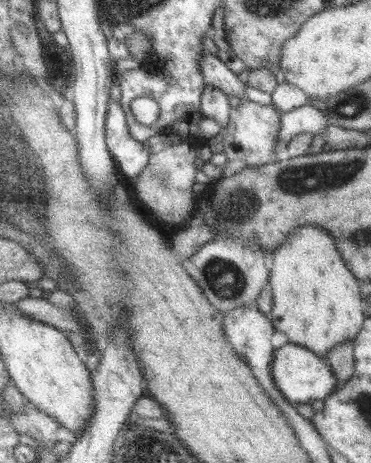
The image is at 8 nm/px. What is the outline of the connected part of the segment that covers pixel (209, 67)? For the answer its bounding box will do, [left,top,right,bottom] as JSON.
[200,51,247,100]

